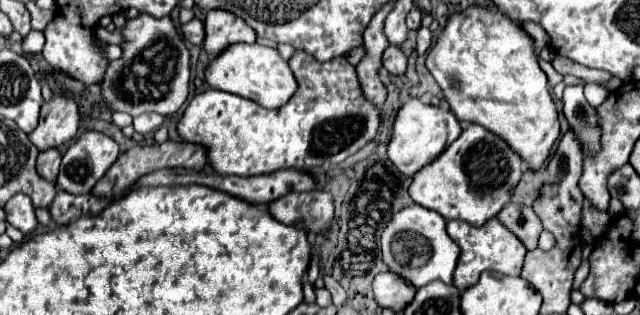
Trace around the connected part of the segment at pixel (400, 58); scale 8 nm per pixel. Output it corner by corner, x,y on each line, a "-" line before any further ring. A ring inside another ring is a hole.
389,46
385,52
383,52
383,58
381,58
383,66
395,74
395,76
403,76
405,70
407,70
407,58
405,54
401,52
399,46

